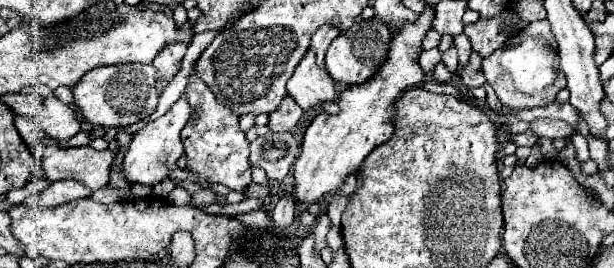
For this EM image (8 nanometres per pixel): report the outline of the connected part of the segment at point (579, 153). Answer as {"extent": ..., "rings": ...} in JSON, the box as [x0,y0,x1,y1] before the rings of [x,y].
{"extent":[570,134,590,162],"rings":[[[574,134],[570,140],[572,140],[572,144],[574,144],[576,158],[578,158],[580,162],[588,160],[588,158],[590,158],[590,154],[588,154],[588,142],[586,142],[586,138],[584,138],[582,134]]]}

